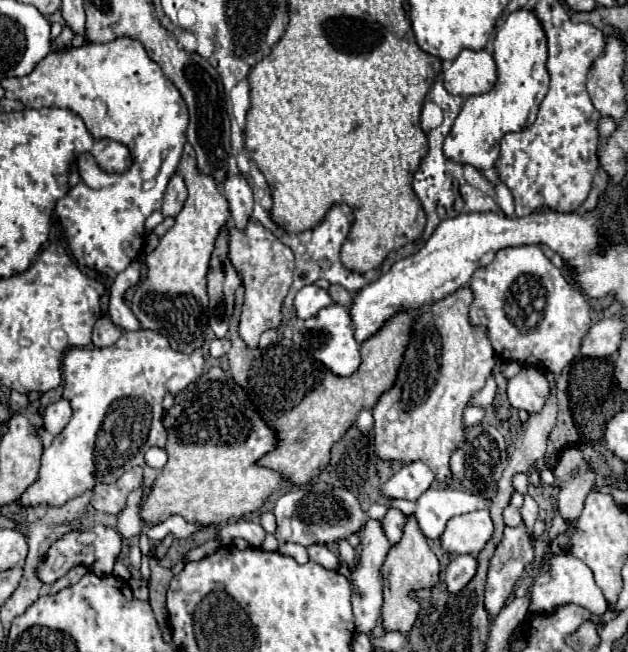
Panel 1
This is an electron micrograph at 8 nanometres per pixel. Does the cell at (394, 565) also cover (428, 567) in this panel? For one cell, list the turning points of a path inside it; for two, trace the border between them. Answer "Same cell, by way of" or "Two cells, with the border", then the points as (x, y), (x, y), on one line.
Same cell, by way of (411, 563)

